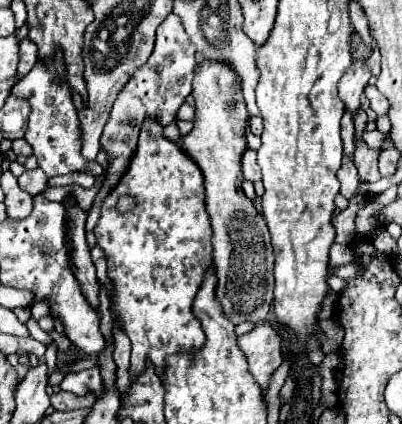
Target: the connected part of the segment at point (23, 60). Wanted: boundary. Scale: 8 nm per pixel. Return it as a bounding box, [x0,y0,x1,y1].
[16,38,38,78]

